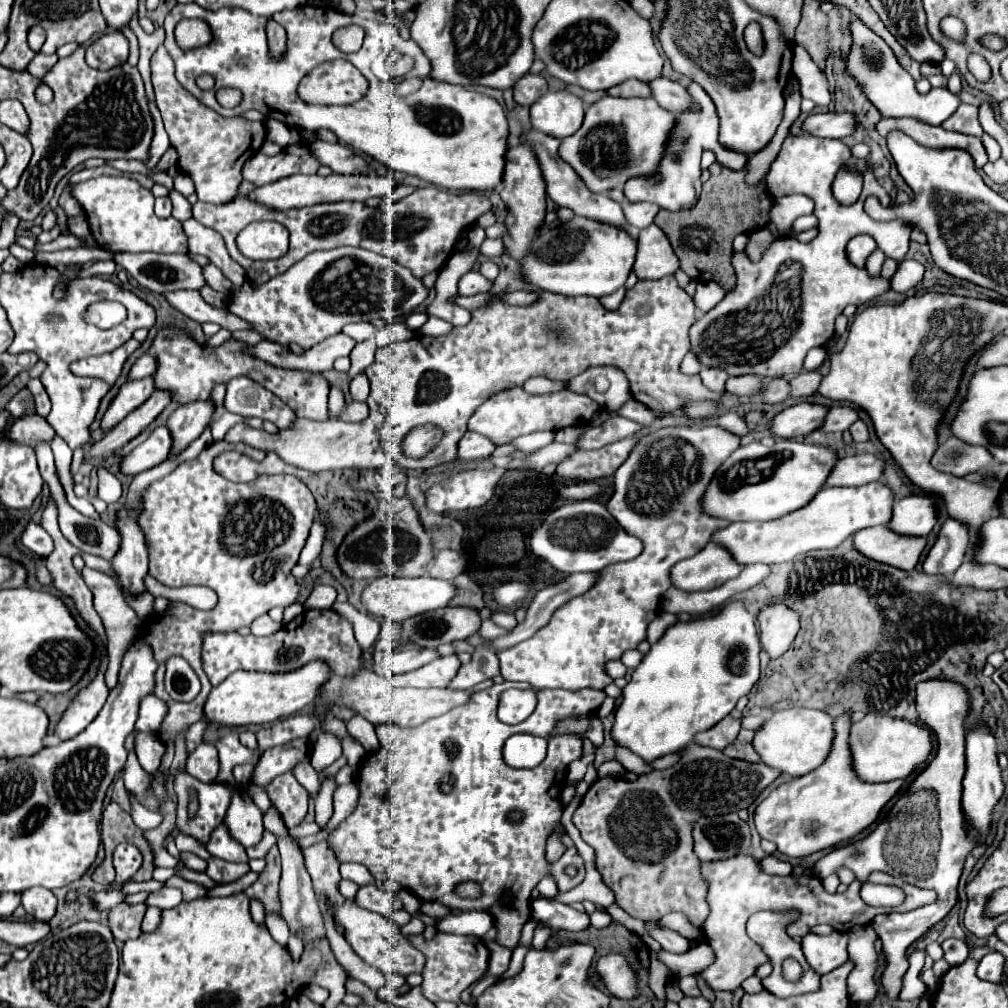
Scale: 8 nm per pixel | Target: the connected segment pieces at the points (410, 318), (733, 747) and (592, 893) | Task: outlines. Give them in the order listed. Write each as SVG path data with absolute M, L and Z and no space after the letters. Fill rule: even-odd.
M415 311L415 313L411 313L411 315L407 315L407 327L411 329L411 331L419 331L423 325L425 325L425 321L427 321L429 317L427 317L427 313L419 313L419 311Z
M739 731L737 739L729 747L725 747L723 753L731 759L743 759L749 763L757 763L759 755L753 751L751 739L753 739L753 731Z
M573 799L567 807L565 807L565 813L563 813L563 825L565 825L565 831L567 835L573 839L579 855L583 857L585 861L585 879L581 885L577 885L573 891L569 893L559 893L557 897L553 897L555 901L559 903L575 903L575 901L591 901L591 903L599 903L603 907L609 907L615 897L613 897L613 891L607 889L607 885L601 881L599 877L599 871L595 867L595 851L579 837L579 831L575 829L575 825L571 823L571 815L573 811L577 809L579 805L579 799Z

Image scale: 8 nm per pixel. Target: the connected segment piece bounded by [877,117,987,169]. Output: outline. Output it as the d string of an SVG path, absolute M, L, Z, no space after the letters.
M883 117L877 123L877 133L881 137L887 137L889 131L895 131L895 129L913 137L923 147L931 147L931 149L951 147L951 149L969 151L977 169L983 169L983 165L987 163L987 153L985 153L979 137L955 133L955 131L945 131L943 127L933 127L933 125L927 125L927 123L911 119L911 117L899 117L899 119Z

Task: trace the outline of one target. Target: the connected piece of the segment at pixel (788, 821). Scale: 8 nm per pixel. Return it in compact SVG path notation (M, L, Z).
M841 715L835 719L835 743L831 747L831 755L827 755L825 763L815 771L795 777L773 789L767 799L763 799L753 815L755 829L761 839L773 841L781 853L789 857L805 857L809 853L835 847L845 839L855 837L873 821L877 821L885 803L899 791L905 783L889 781L889 783L865 783L851 771L851 751L849 751L849 715Z

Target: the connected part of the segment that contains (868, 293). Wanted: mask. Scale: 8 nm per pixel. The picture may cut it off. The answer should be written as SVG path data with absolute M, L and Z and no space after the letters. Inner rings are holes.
M789 135L781 149L777 159L771 165L771 171L767 175L767 187L773 195L793 195L793 193L801 193L807 195L809 199L813 199L815 203L815 217L821 219L817 229L817 237L809 243L799 243L791 237L779 237L775 239L761 255L759 261L751 261L747 257L745 251L741 253L731 253L731 265L735 267L737 273L737 287L733 293L729 293L715 309L707 311L705 315L697 317L695 323L691 325L689 331L689 341L691 341L691 351L697 355L697 359L701 361L703 367L719 367L723 371L727 371L727 375L759 375L759 377L769 377L769 379L791 379L795 375L799 375L803 371L803 359L807 355L809 349L813 347L825 347L831 337L835 333L835 317L849 305L849 303L857 303L863 305L875 297L879 297L881 293L885 293L889 289L889 285L879 285L879 279L871 279L867 275L867 271L857 271L853 269L853 265L847 261L845 255L845 245L849 243L851 237L859 235L859 233L867 233L873 235L873 239L879 243L879 249L885 251L887 257L891 259L903 259L907 249L909 249L909 233L911 227L905 221L891 221L891 223L877 223L873 221L865 211L863 211L863 201L869 195L875 195L881 199L881 203L889 205L891 197L889 193L879 185L872 170L872 166L868 164L867 170L863 173L863 190L861 197L857 203L843 207L839 205L833 195L831 195L831 181L837 173L837 169L841 167L841 163L845 163L851 157L849 147L843 141L837 139L827 139L827 137L817 137L817 135ZM795 265L799 269L797 279L795 277L787 277L783 275L783 271Z

